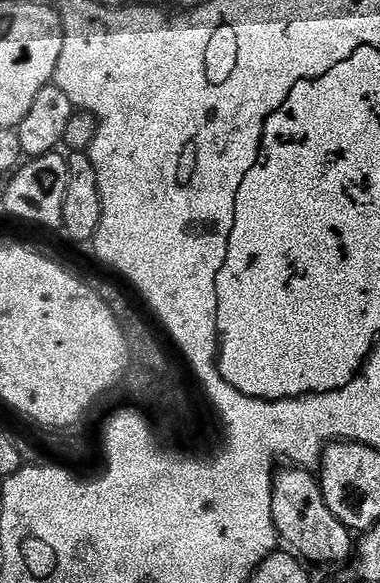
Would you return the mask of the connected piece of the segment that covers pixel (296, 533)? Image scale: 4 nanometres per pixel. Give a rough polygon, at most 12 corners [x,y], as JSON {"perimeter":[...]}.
{"perimeter":[[279,470],[272,517],[307,564],[342,563],[356,539],[309,470]]}

